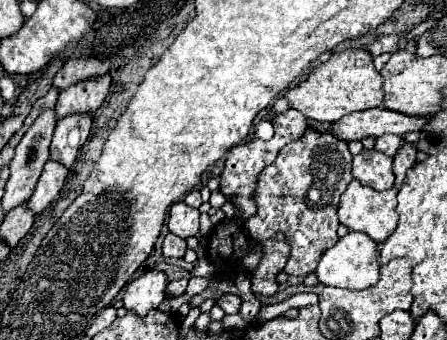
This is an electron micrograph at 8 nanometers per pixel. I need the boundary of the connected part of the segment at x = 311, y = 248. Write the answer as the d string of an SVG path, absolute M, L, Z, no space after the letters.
M308 129L298 141L286 145L276 161L258 175L254 201L256 213L244 221L254 241L274 239L282 233L290 243L290 257L284 267L286 275L314 273L322 255L338 241L338 201L346 185L352 181L352 153L346 141L338 141L332 133Z

